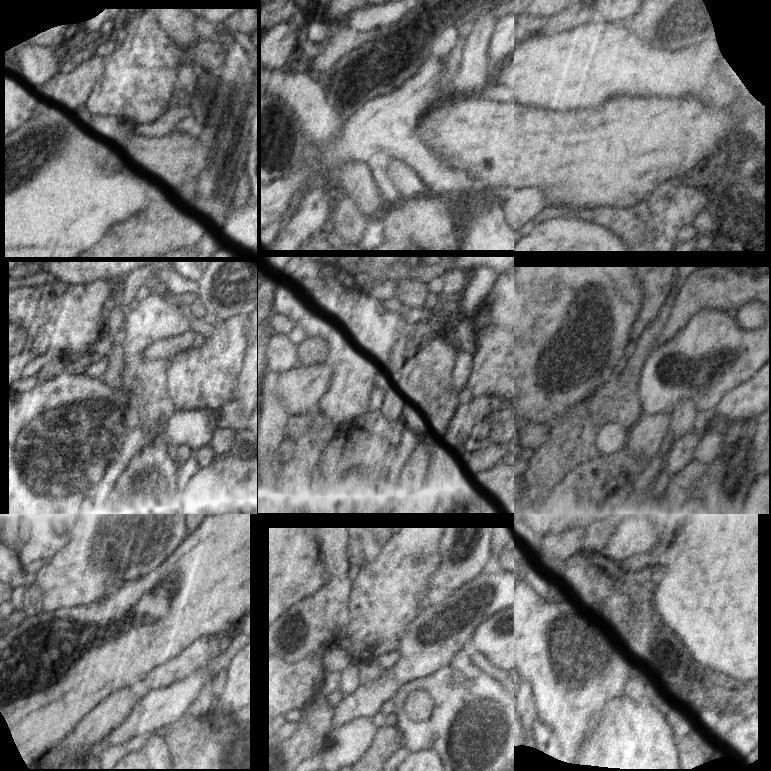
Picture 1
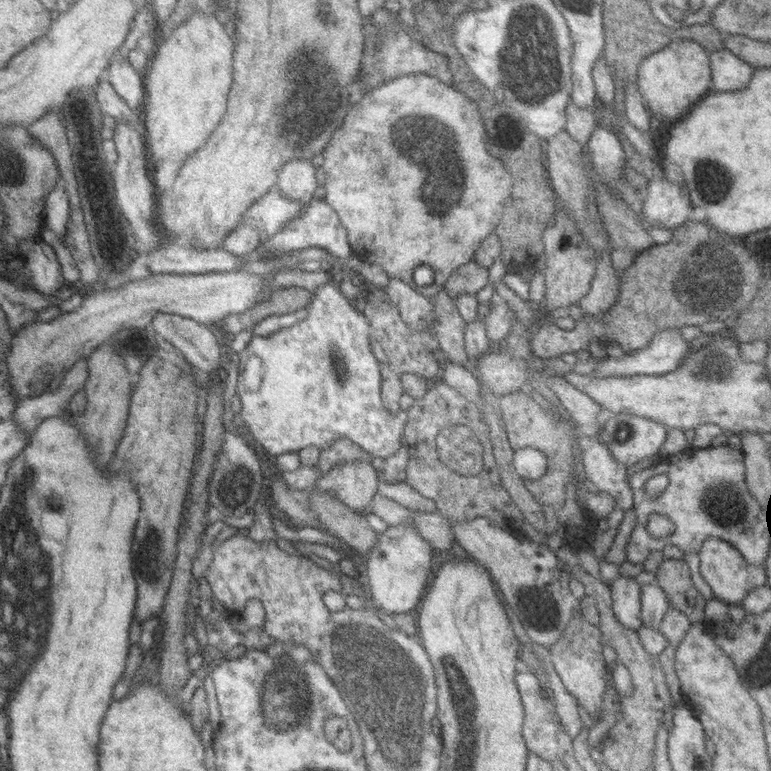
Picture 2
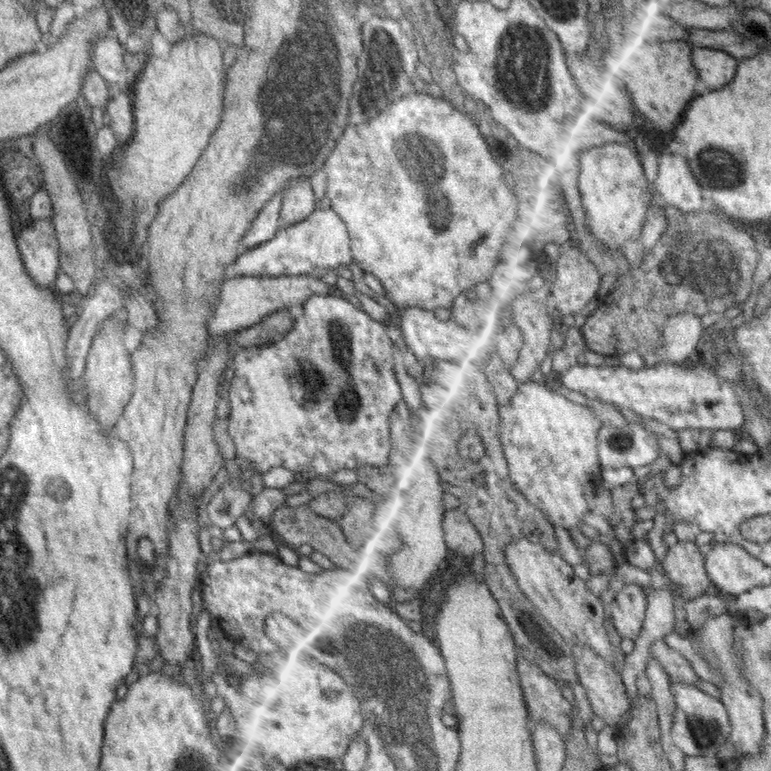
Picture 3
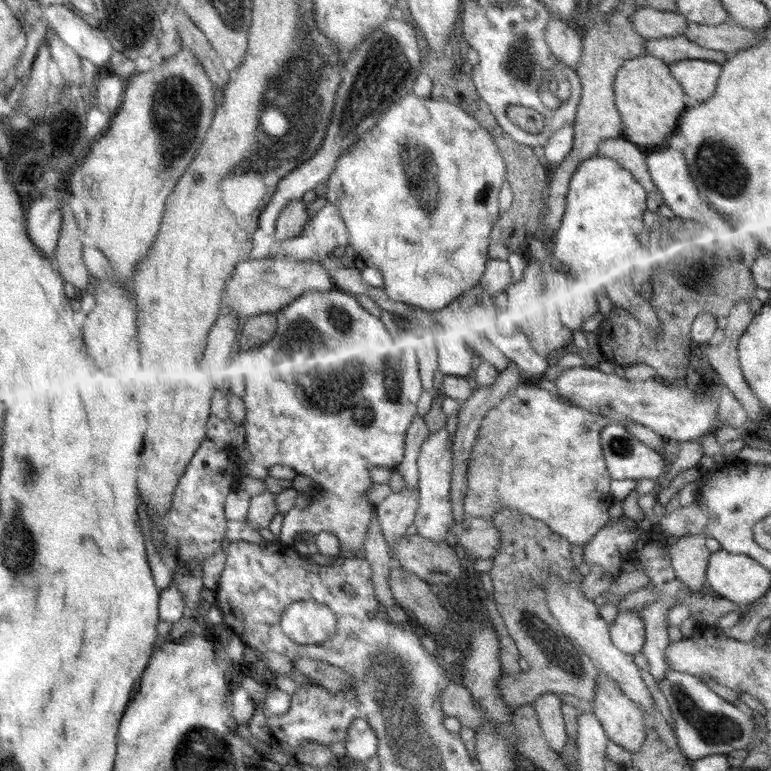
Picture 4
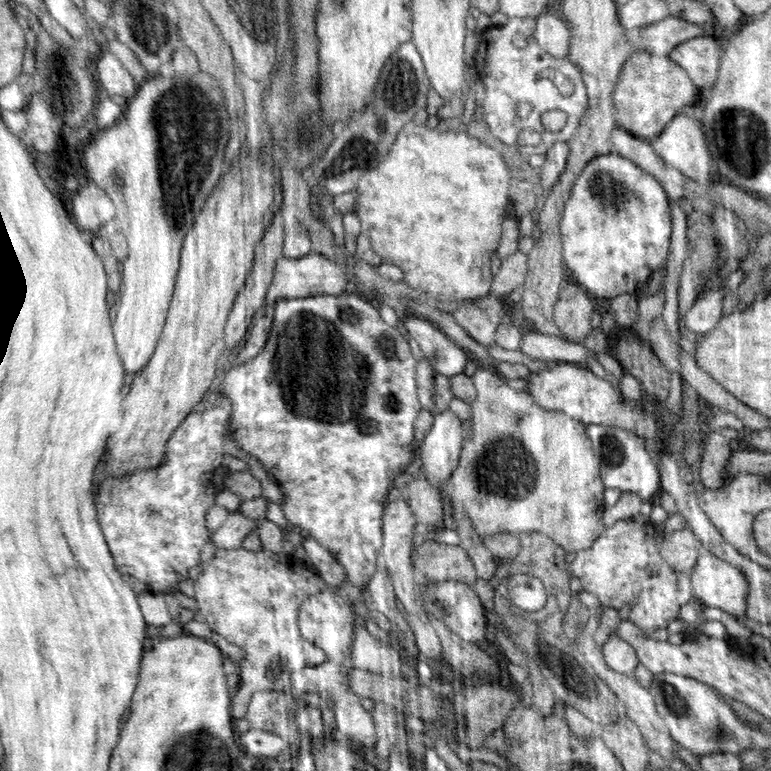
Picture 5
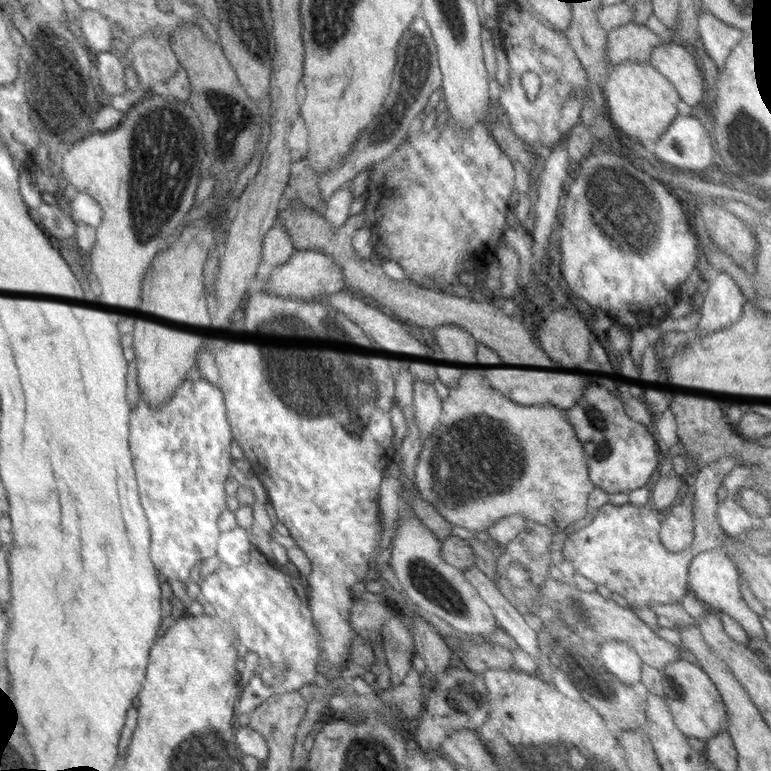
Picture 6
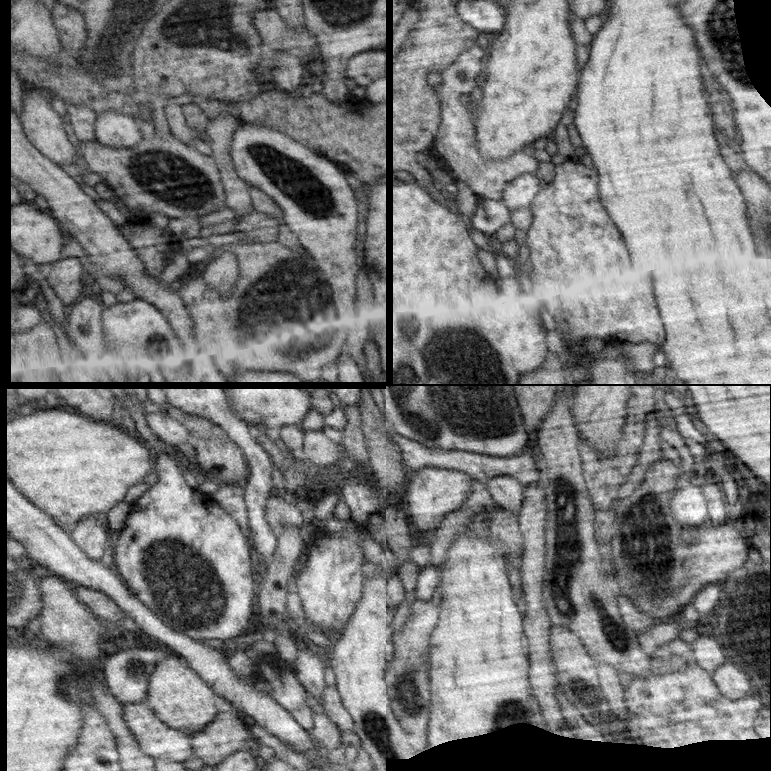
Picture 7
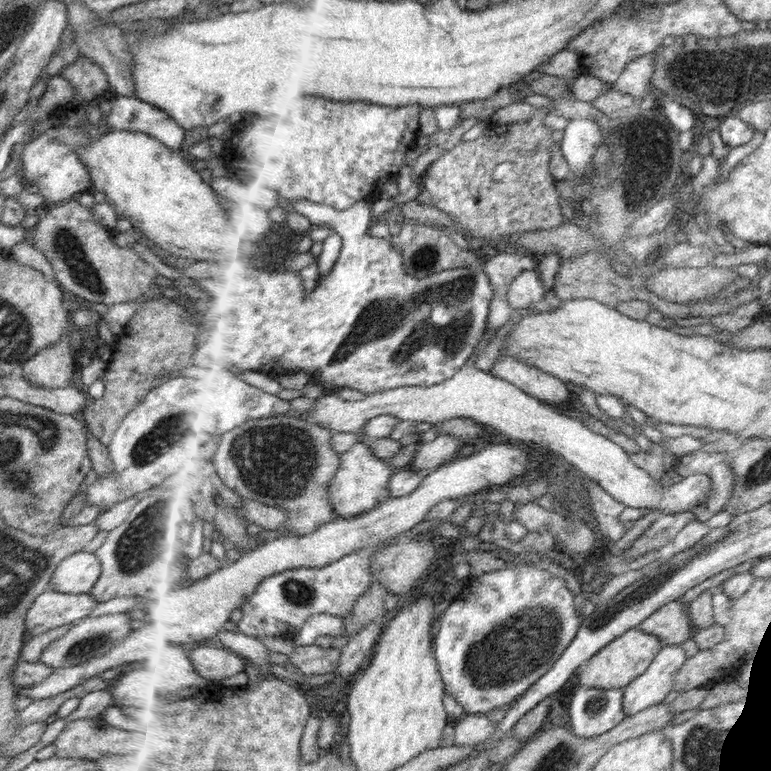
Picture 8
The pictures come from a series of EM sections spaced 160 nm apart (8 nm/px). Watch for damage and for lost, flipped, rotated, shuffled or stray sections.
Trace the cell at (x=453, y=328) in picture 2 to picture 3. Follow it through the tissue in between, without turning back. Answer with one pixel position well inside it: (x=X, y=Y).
(x=500, y=514)

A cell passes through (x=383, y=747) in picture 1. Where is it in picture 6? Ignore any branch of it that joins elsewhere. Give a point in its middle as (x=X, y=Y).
(x=678, y=529)

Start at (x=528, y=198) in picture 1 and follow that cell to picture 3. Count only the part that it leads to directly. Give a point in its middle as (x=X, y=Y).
(x=298, y=203)

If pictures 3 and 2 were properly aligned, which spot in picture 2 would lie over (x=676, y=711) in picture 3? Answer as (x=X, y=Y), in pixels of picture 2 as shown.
(x=667, y=727)

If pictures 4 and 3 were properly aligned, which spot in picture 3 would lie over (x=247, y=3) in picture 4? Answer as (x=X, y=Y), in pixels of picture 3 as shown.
(x=252, y=7)

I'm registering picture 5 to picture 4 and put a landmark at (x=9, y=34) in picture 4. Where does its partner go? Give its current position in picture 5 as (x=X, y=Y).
(x=14, y=27)

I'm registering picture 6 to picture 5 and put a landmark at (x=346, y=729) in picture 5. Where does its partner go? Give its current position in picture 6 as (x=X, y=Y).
(x=344, y=725)

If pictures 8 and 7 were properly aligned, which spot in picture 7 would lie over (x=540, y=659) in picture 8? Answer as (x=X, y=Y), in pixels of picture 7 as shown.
(x=169, y=604)

